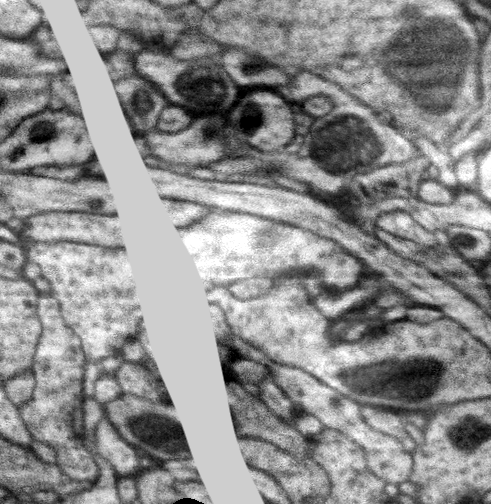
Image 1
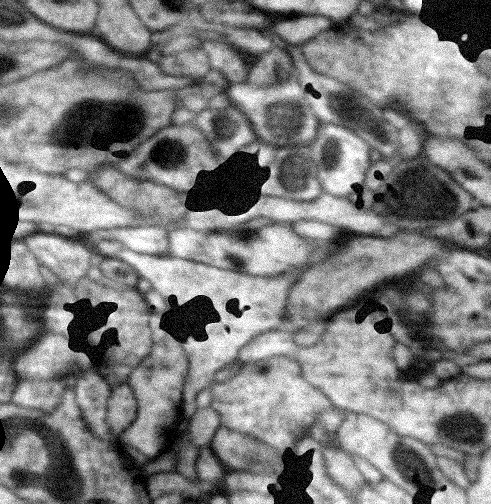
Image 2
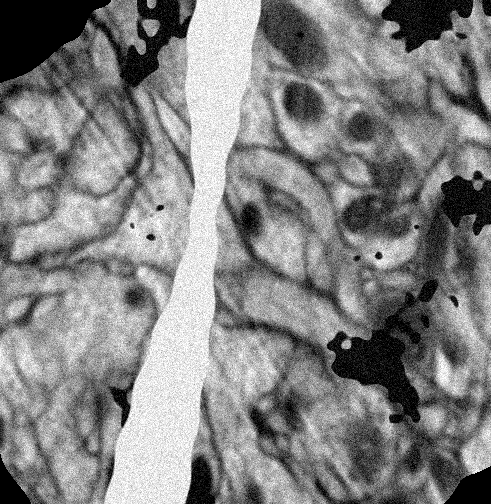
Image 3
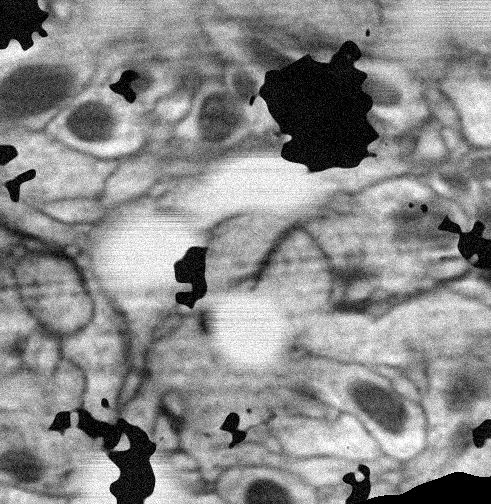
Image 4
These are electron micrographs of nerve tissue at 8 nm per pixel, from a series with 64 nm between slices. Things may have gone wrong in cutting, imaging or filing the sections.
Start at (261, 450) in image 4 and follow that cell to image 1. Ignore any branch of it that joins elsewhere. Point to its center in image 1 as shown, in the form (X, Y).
(157, 485)

